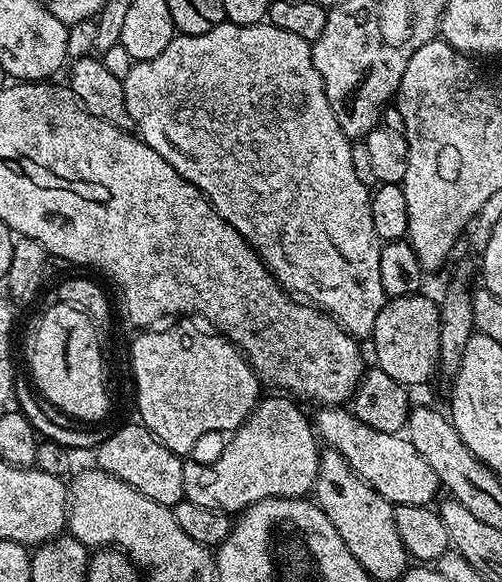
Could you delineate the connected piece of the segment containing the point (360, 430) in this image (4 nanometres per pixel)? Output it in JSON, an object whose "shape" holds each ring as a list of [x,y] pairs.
{"shape":[[[323,406],[313,416],[313,427],[318,439],[328,449],[337,451],[345,462],[370,488],[377,490],[381,498],[393,505],[417,506],[422,508],[432,503],[435,491],[440,491],[441,485],[437,474],[433,474],[433,466],[417,454],[417,446],[398,432],[382,432],[373,430],[373,426],[365,426],[361,418],[357,418],[343,406]]]}

